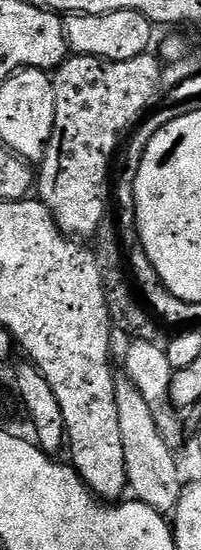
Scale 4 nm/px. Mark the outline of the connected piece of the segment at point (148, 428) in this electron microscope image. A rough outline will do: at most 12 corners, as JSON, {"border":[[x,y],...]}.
{"border":[[126,377],[115,380],[130,494],[160,515],[181,501],[172,444]]}

